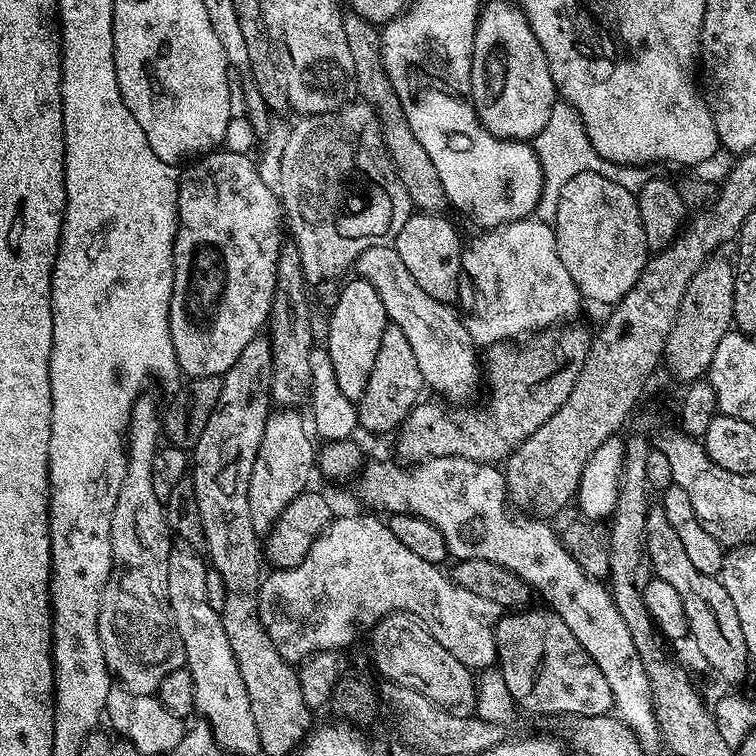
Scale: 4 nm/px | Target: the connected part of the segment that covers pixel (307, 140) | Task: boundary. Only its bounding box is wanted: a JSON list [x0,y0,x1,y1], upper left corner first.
[278,102,414,285]

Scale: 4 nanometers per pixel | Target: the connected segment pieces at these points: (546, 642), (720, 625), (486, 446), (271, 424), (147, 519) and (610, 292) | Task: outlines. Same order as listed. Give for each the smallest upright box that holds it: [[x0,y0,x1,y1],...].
[[496,610,613,716],[646,506,750,684],[395,326,593,464],[250,410,318,534],[98,399,185,696],[554,173,650,306]]

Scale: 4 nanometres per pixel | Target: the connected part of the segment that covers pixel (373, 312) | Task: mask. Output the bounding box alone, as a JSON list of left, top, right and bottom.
[325,278,390,402]

